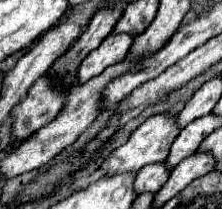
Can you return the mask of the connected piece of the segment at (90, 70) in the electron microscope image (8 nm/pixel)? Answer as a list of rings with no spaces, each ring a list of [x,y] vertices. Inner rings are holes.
[[[110,33],[98,49],[90,51],[88,57],[78,67],[78,81],[86,83],[88,79],[100,75],[106,67],[126,59],[126,53],[130,51],[134,41],[132,33]]]

